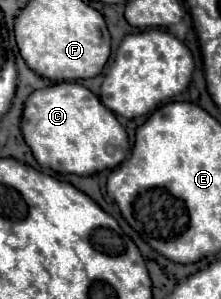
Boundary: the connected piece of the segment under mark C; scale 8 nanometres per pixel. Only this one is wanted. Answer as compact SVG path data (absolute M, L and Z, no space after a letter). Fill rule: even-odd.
M57 82L35 90L23 108L23 138L35 160L59 174L89 176L123 162L129 140L125 128L101 100L79 82Z

